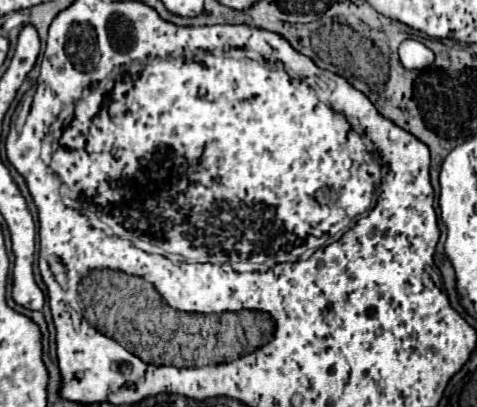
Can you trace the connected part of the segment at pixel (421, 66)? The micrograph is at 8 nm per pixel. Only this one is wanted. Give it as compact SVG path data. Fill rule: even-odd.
M405 40L399 46L399 60L407 70L425 70L435 62L435 54L417 40Z

